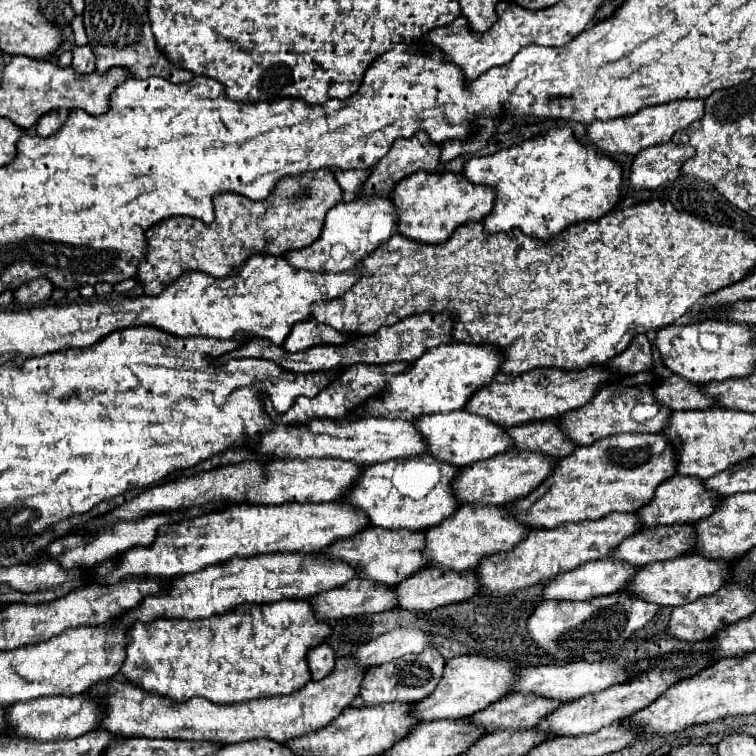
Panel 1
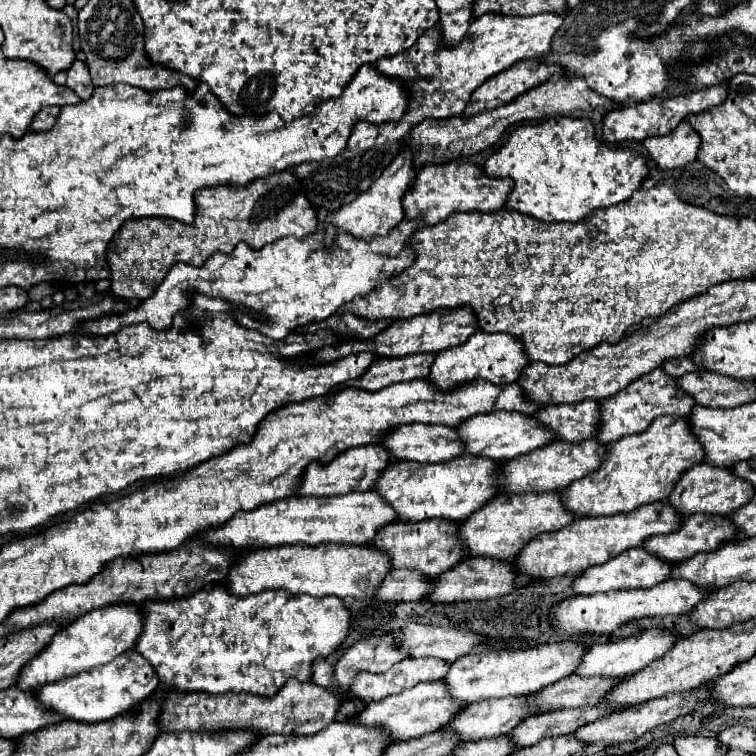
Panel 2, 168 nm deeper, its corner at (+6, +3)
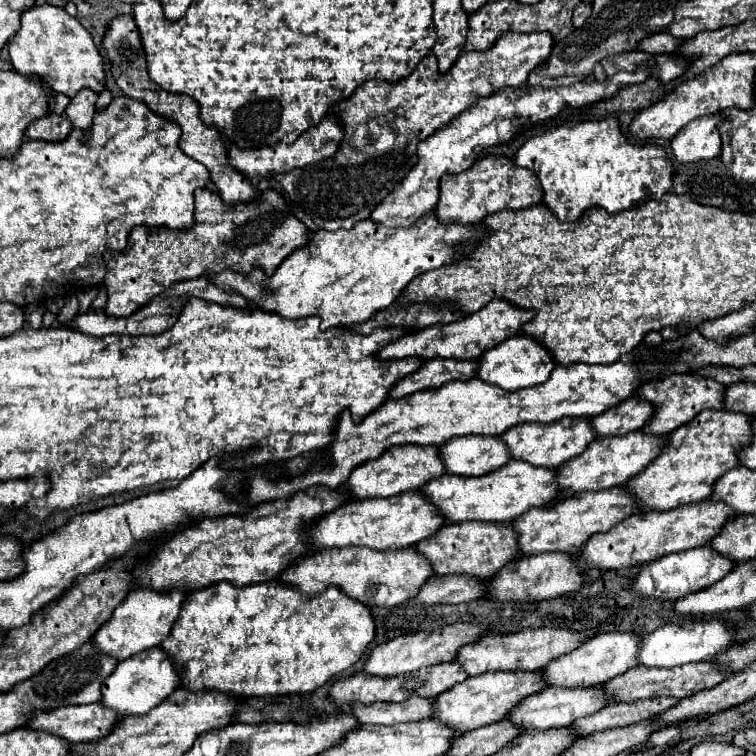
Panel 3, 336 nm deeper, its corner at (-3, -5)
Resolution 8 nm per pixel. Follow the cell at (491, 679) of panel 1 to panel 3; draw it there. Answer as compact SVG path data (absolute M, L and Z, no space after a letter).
M608 632L598 634L584 642L574 652L556 658L544 668L544 678L548 686L596 686L612 680L618 674L638 666L638 652L640 652L642 636L636 632Z

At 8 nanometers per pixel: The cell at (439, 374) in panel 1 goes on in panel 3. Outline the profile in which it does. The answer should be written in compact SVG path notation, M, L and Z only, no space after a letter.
M518 334L518 336L504 340L496 348L488 350L478 360L476 376L484 382L490 382L490 384L496 384L504 390L514 392L514 390L520 390L520 388L526 388L526 386L536 386L536 384L546 382L550 378L550 372L554 370L554 366L556 366L554 358L536 338L526 336L526 334Z

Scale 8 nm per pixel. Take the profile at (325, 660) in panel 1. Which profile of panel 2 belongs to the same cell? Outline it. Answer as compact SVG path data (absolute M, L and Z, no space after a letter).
M317 658L313 662L313 678L311 680L319 686L331 688L333 686L333 664L327 658Z

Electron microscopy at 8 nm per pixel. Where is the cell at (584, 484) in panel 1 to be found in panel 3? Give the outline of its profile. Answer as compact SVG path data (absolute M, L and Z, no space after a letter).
M704 410L692 422L670 434L670 446L644 472L628 480L628 486L644 498L644 510L670 510L688 502L710 498L714 482L740 466L738 452L752 442L752 416L728 410Z

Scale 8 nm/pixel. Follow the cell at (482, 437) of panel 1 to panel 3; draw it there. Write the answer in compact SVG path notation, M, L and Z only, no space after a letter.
M562 418L550 424L520 424L512 430L506 430L500 438L506 442L510 454L516 460L524 460L534 466L558 468L566 464L570 458L580 456L590 446L590 442L596 440L596 432L588 418L578 418L578 422L574 418Z

